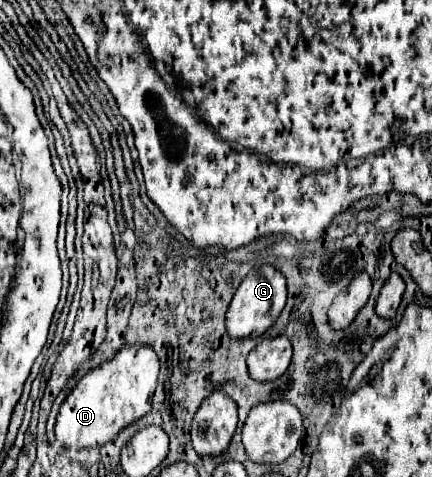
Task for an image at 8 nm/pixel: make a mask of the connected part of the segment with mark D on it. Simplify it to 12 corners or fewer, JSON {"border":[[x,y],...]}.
{"border":[[123,345],[87,373],[55,423],[99,449],[149,413],[159,359]]}

